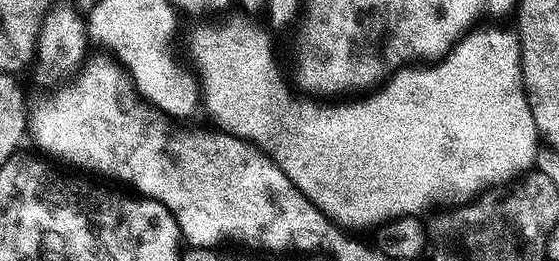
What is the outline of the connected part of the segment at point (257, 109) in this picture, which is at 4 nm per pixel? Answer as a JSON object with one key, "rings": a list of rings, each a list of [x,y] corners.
{"rings":[[[240,17],[241,19],[231,19],[228,23],[223,23],[220,27],[199,27],[195,31],[195,36],[191,39],[191,55],[195,61],[194,70],[197,72],[197,78],[199,80],[199,86],[201,88],[201,103],[202,106],[211,113],[215,123],[214,126],[218,128],[220,131],[227,132],[228,135],[236,135],[238,139],[246,139],[255,144],[256,147],[259,148],[260,151],[270,155],[271,160],[279,166],[287,174],[289,177],[289,181],[293,181],[293,185],[297,189],[301,189],[301,193],[305,193],[305,197],[309,197],[309,201],[313,201],[313,205],[317,205],[317,209],[321,209],[321,213],[325,213],[325,217],[329,217],[333,222],[338,223],[340,227],[344,229],[355,229],[351,227],[367,227],[373,223],[374,225],[381,225],[386,221],[390,221],[393,219],[402,219],[404,217],[414,216],[415,211],[419,211],[423,206],[426,205],[427,199],[455,199],[451,201],[467,201],[470,200],[473,196],[477,195],[480,191],[486,190],[490,186],[494,186],[500,184],[502,181],[510,180],[512,177],[518,176],[520,173],[526,172],[528,168],[532,166],[535,162],[535,153],[539,150],[541,146],[541,136],[539,134],[538,129],[535,127],[535,122],[533,121],[533,113],[529,109],[529,101],[527,100],[527,94],[525,93],[525,89],[523,88],[523,74],[521,73],[521,57],[519,56],[519,37],[518,34],[514,30],[506,31],[503,27],[479,27],[476,31],[474,29],[468,30],[466,34],[462,36],[440,58],[438,61],[440,63],[435,63],[432,67],[413,67],[417,65],[403,65],[398,69],[392,70],[390,74],[386,76],[376,86],[376,91],[372,93],[372,95],[367,95],[364,99],[355,99],[352,103],[314,103],[311,99],[303,99],[298,103],[297,100],[294,99],[293,96],[287,93],[287,85],[285,82],[279,78],[279,67],[275,64],[275,57],[273,55],[273,51],[271,49],[271,35],[272,32],[268,30],[266,26],[262,27],[261,24],[255,23],[259,21],[254,21],[249,17]]]}

